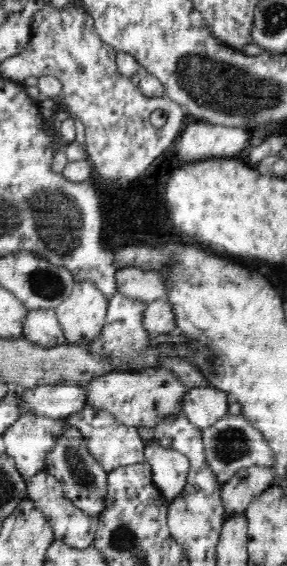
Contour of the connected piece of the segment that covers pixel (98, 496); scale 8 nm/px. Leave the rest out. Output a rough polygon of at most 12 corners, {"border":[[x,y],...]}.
{"border":[[67,425],[45,470],[65,496],[97,520],[107,471],[79,428]]}

